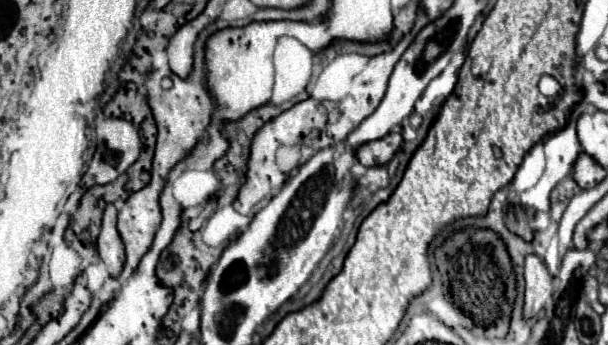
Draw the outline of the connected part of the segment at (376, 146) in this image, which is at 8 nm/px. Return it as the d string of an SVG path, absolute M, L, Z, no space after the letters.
M388 134L386 138L380 138L380 140L360 146L356 152L356 158L366 168L386 166L394 158L394 154L402 148L402 142L404 140L400 134Z

